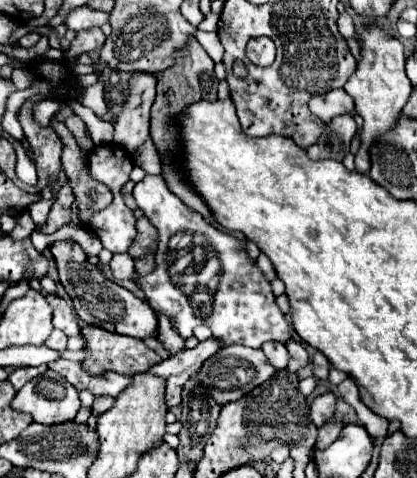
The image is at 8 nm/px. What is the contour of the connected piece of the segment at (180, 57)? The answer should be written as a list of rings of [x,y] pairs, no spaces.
[[[190,37],[190,43],[186,49],[182,51],[174,51],[174,67],[168,67],[166,71],[158,71],[158,87],[156,87],[156,101],[152,105],[152,121],[150,121],[150,131],[152,131],[152,139],[154,145],[158,149],[158,155],[162,159],[162,177],[166,181],[166,185],[170,187],[172,193],[176,193],[188,207],[192,207],[194,211],[202,213],[202,217],[212,223],[214,227],[218,227],[220,231],[224,231],[214,217],[210,215],[210,209],[206,207],[206,203],[202,201],[200,195],[196,195],[192,191],[192,187],[184,181],[184,175],[174,167],[174,157],[180,149],[178,145],[178,131],[176,127],[176,115],[180,111],[184,111],[190,103],[198,101],[198,99],[208,99],[214,101],[216,99],[216,91],[218,91],[218,79],[214,75],[214,61],[210,59],[210,55],[202,49],[202,45],[196,41],[196,37]]]

